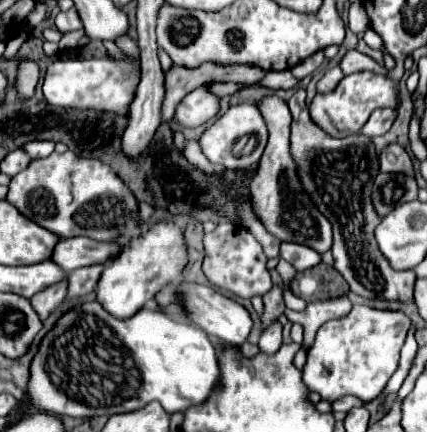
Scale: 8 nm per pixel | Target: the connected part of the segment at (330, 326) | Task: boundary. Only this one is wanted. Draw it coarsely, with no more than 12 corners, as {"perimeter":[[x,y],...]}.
{"perimeter":[[355,305],[307,351],[303,383],[327,401],[379,397],[411,321]]}

